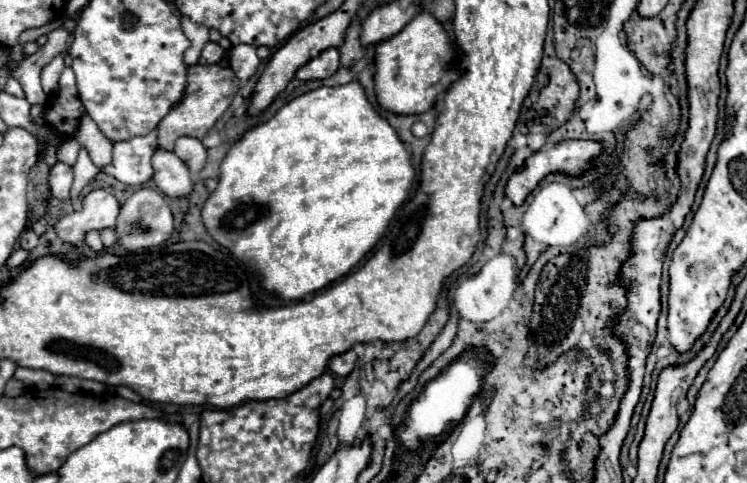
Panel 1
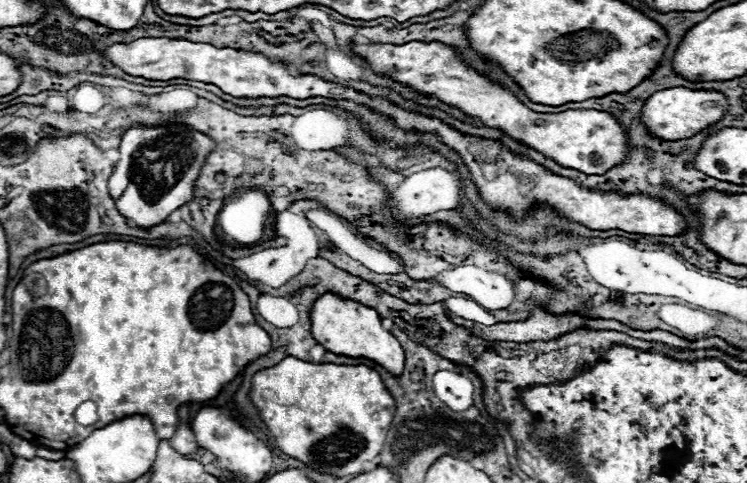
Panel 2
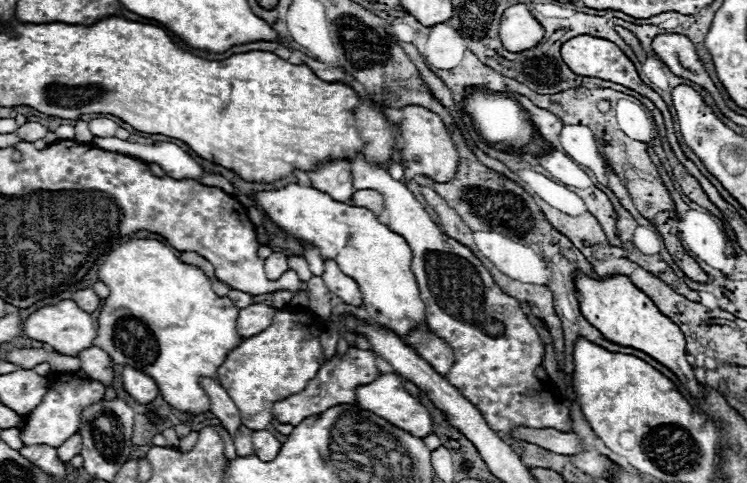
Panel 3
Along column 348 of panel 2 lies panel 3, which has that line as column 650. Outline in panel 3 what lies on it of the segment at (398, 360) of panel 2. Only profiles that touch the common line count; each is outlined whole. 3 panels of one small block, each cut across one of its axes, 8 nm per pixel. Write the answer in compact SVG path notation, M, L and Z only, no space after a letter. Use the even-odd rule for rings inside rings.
M576 274L576 286L578 286L578 294L582 296L582 300L580 300L582 316L588 322L592 322L592 326L596 326L604 334L604 338L608 338L610 342L616 342L620 346L632 346L636 350L646 352L648 356L652 356L654 360L664 364L668 370L672 370L678 376L678 380L682 382L682 386L696 400L704 398L704 386L696 380L694 370L692 370L690 362L686 360L684 334L670 318L666 318L654 306L654 302L644 292L636 290L636 286L620 274L612 276L608 280Z

